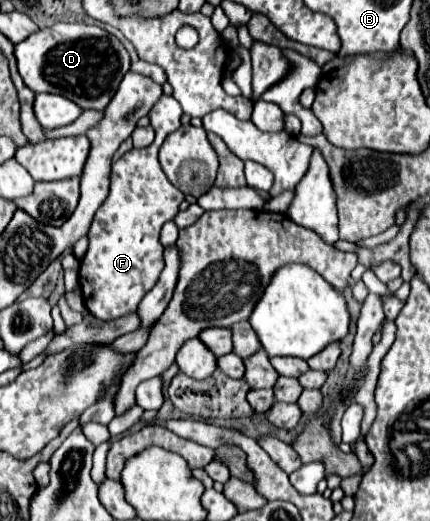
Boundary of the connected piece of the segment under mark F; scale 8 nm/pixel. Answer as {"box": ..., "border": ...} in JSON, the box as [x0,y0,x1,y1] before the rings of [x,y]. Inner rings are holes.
{"box":[79,95,185,321],"border":[[[163,95],[159,99],[157,107],[153,107],[153,111],[149,113],[151,125],[155,129],[155,141],[145,149],[127,151],[119,161],[113,163],[111,191],[95,213],[95,219],[89,229],[89,249],[87,249],[87,253],[81,261],[81,269],[79,269],[79,283],[83,289],[85,307],[101,321],[111,321],[111,319],[125,315],[127,305],[139,305],[141,299],[145,297],[145,291],[149,291],[149,287],[153,287],[153,283],[157,283],[157,275],[163,271],[165,263],[163,263],[163,245],[159,241],[159,233],[161,233],[161,227],[179,213],[179,205],[183,203],[185,195],[167,179],[167,175],[163,173],[163,169],[159,165],[157,153],[159,153],[165,137],[171,131],[177,131],[181,127],[181,115],[183,115],[181,105],[173,97]]]}

